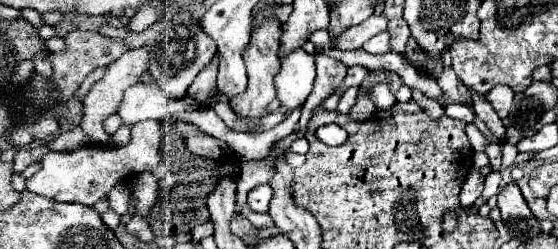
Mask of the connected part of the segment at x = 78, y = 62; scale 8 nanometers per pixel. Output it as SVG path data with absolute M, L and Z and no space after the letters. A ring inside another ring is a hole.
M81 29L69 31L63 37L63 41L65 41L65 51L51 53L49 59L51 59L51 65L53 65L53 81L61 89L65 101L71 99L73 91L83 83L83 79L91 71L95 71L99 67L107 67L109 63L113 63L117 57L121 57L129 49L125 39L111 39L111 37L103 37L99 33L87 33L87 31L81 31Z

